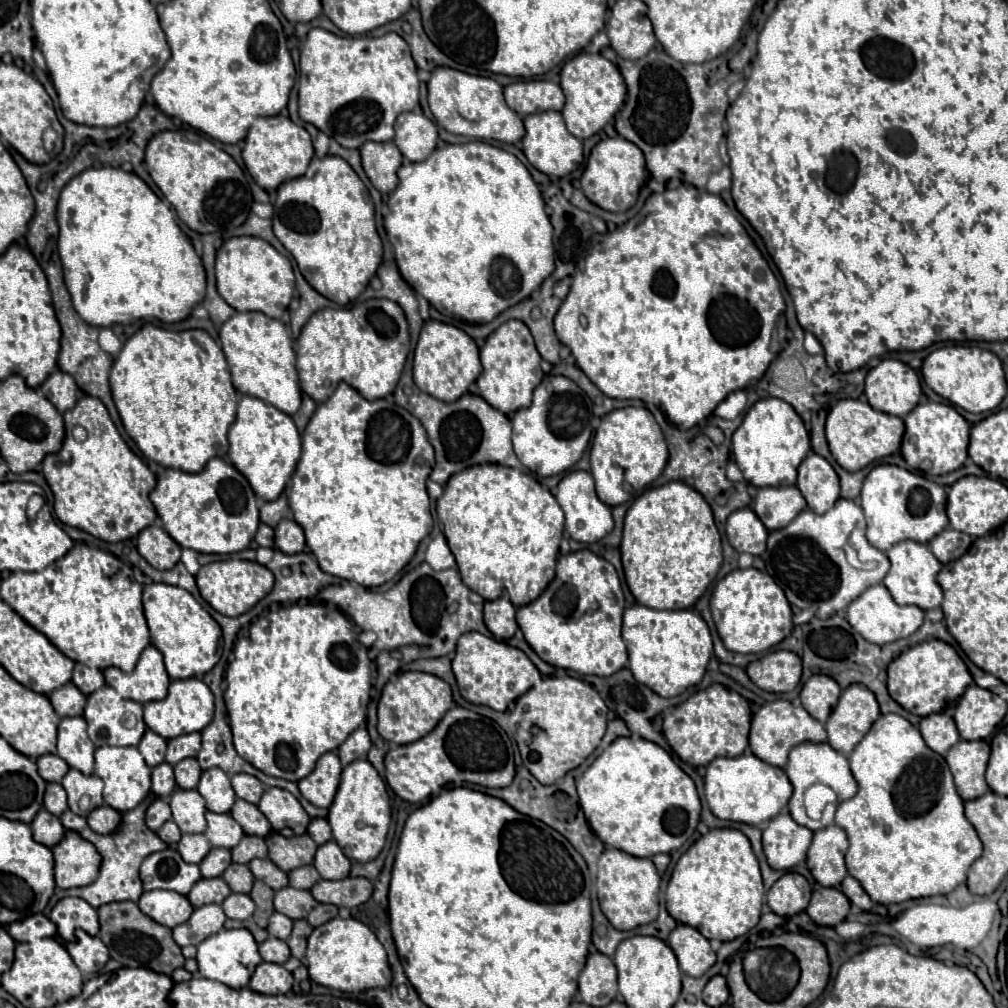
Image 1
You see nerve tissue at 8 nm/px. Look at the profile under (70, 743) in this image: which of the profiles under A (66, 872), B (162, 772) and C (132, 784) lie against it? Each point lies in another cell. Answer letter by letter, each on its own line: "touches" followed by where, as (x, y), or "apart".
A: apart
B: apart
C: touches (94, 759)

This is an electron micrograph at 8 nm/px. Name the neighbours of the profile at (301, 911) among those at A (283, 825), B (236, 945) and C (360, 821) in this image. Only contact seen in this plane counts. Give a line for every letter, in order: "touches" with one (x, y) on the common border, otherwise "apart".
A: apart
B: apart
C: apart

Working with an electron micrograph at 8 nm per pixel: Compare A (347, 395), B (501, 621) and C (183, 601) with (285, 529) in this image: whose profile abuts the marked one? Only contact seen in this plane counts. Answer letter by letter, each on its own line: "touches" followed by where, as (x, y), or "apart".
A: touches (301, 528)
B: apart
C: apart

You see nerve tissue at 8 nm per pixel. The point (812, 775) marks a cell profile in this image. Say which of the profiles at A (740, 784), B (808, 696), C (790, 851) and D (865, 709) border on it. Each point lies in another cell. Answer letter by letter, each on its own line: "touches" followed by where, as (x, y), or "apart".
A: touches (791, 786)
B: apart
C: touches (798, 822)
D: touches (835, 749)

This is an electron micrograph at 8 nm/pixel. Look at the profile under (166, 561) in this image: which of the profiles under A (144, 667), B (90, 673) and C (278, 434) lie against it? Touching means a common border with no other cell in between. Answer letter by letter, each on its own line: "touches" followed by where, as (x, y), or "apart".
A: apart
B: apart
C: apart

